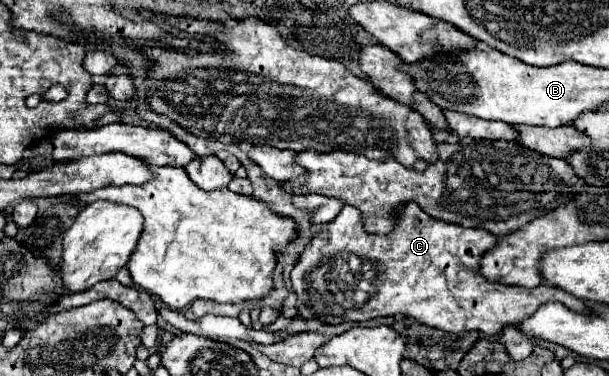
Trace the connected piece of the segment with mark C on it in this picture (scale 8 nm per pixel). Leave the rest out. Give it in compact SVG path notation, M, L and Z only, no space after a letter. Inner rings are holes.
M413 201L401 206L398 214L397 226L393 232L383 235L365 234L365 226L361 226L361 210L355 210L355 206L345 206L333 222L329 222L319 234L313 236L311 244L303 250L297 266L291 272L301 318L305 320L319 318L327 324L341 324L349 320L361 322L361 320L371 320L375 316L405 314L445 332L479 330L489 336L499 336L505 326L509 324L519 326L545 302L561 302L575 312L589 310L585 300L551 284L539 284L537 288L527 290L517 286L493 284L485 280L479 272L481 258L485 256L485 252L491 250L491 246L499 242L499 238L495 234L489 234L489 230L465 228L435 220L427 216ZM353 256L357 258L355 264L349 262Z

